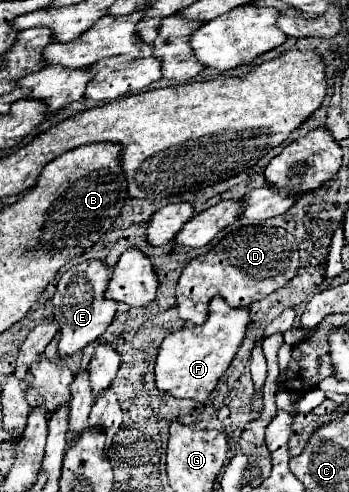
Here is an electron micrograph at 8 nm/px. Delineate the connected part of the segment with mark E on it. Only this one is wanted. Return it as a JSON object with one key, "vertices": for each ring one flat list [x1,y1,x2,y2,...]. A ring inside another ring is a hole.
{"vertices":[[86,260,78,266,72,266,68,272,64,272,58,280,56,294,52,298,54,304,54,318,60,324,60,342,58,342,58,354,62,358,68,358,80,350,84,350,88,344,96,342,116,314,116,302,104,298,106,284,110,280,108,276,110,268,100,260]]}

